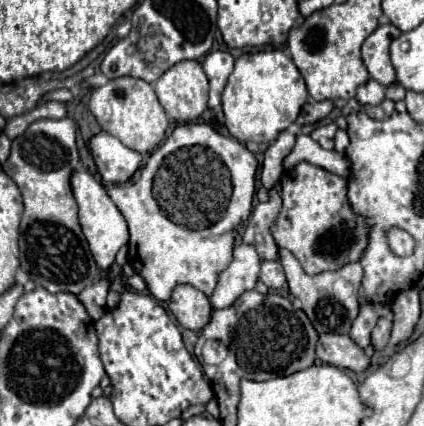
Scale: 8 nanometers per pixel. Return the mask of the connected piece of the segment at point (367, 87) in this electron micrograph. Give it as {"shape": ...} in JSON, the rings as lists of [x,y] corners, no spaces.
{"shape":[[[368,80],[366,84],[362,84],[362,86],[358,88],[356,100],[358,100],[360,104],[370,104],[370,106],[374,106],[374,104],[380,104],[380,102],[384,100],[384,92],[386,92],[386,88],[384,88],[382,84],[378,84],[376,80]]]}

